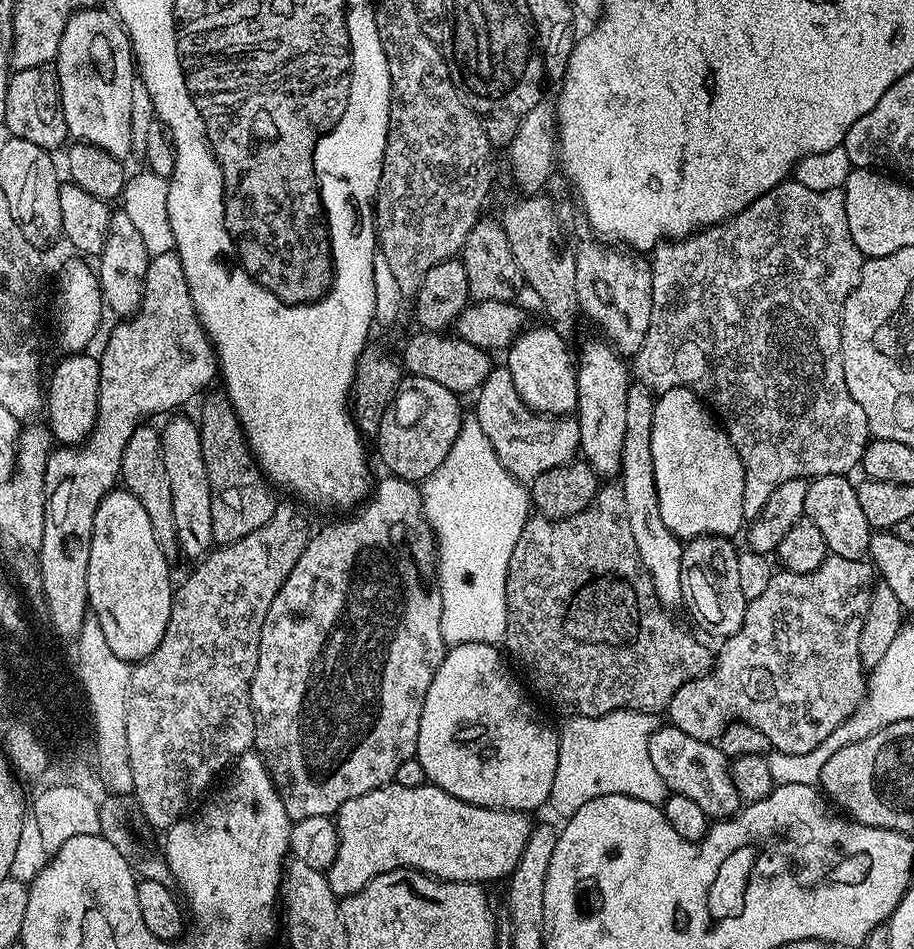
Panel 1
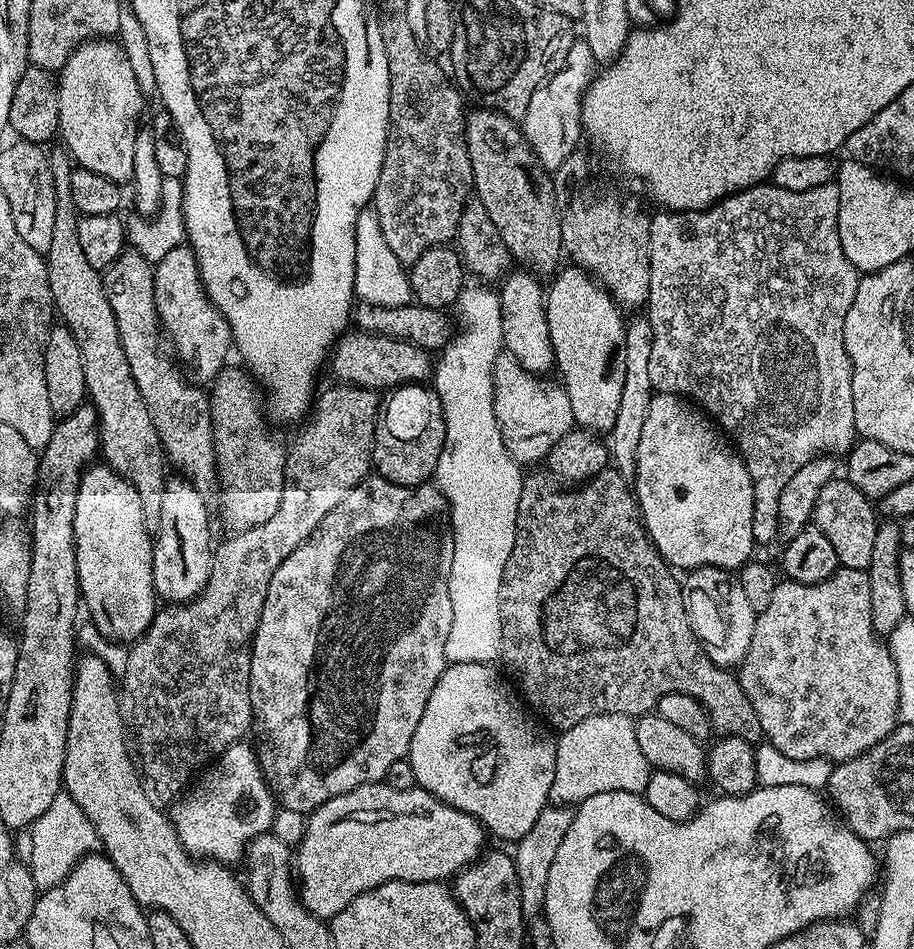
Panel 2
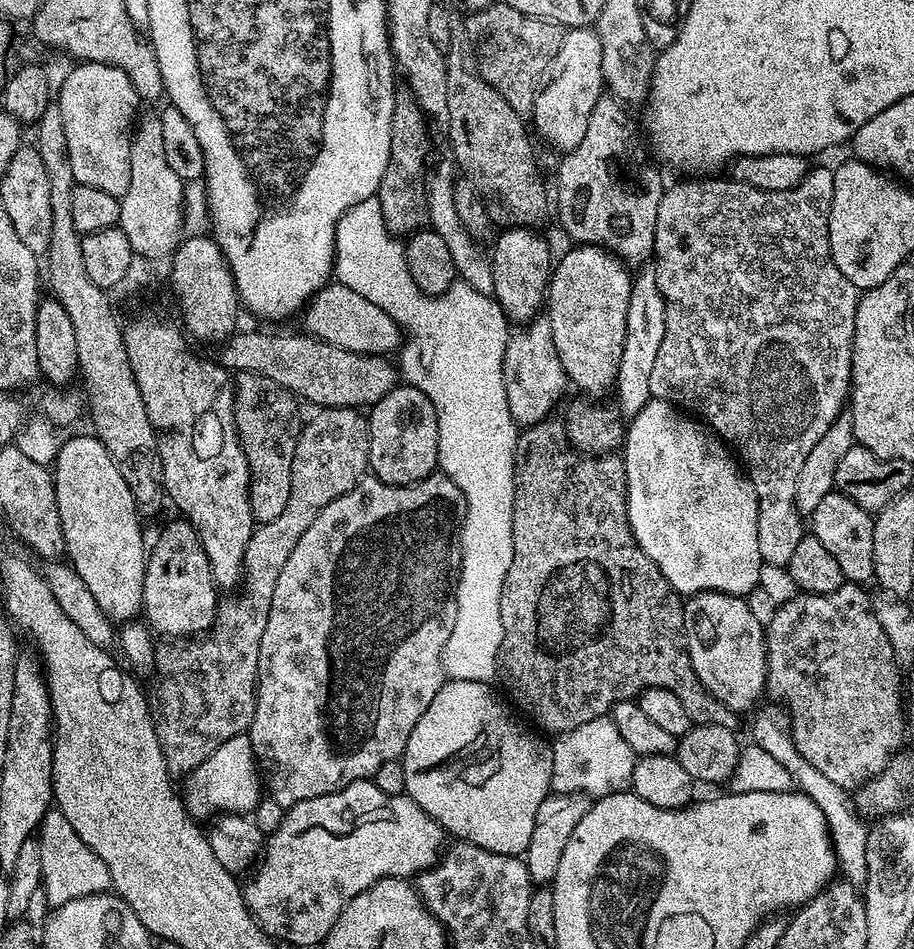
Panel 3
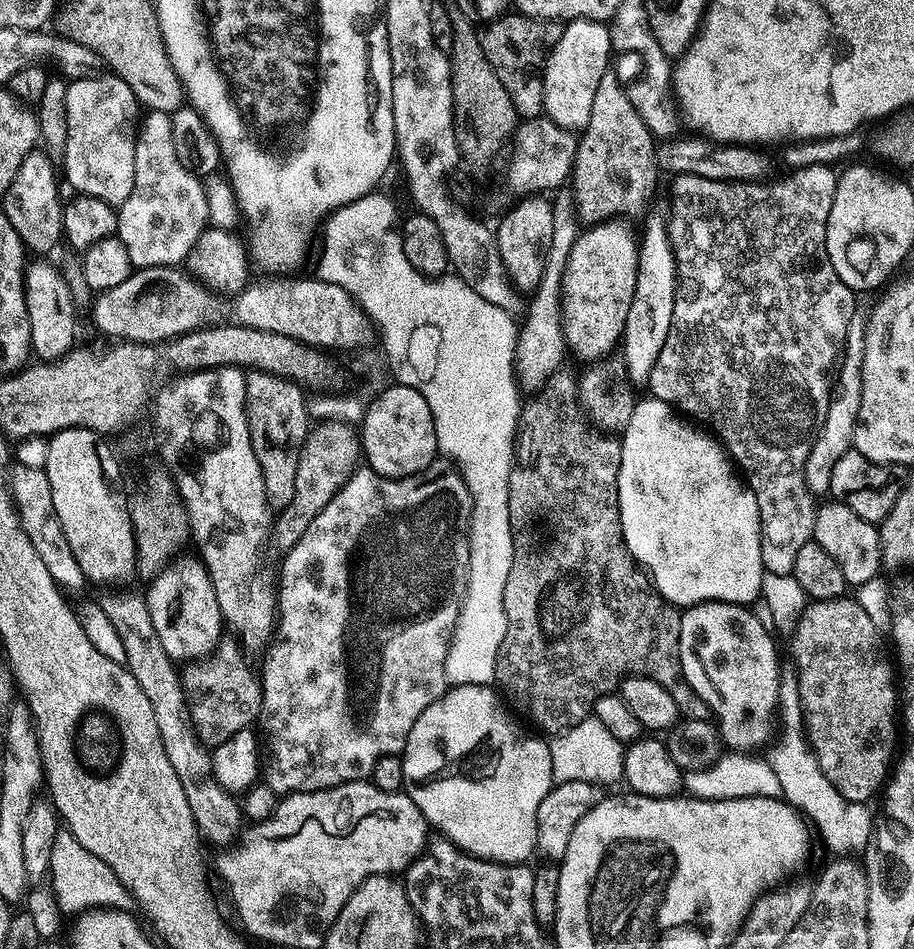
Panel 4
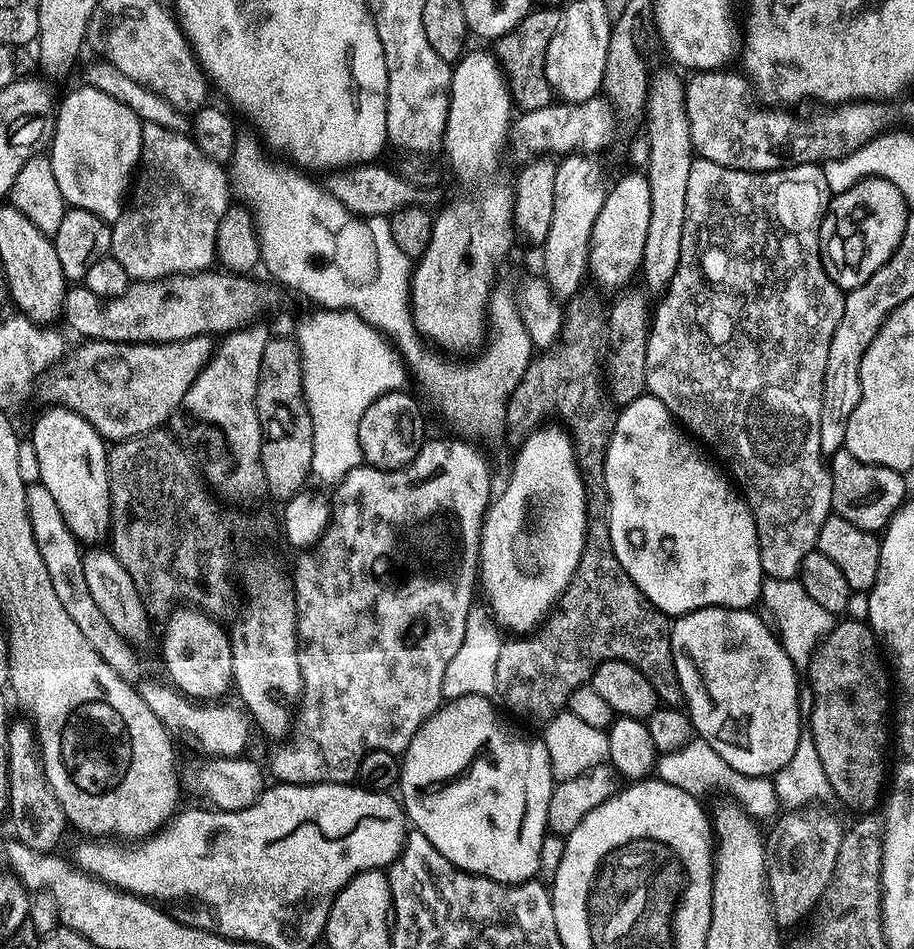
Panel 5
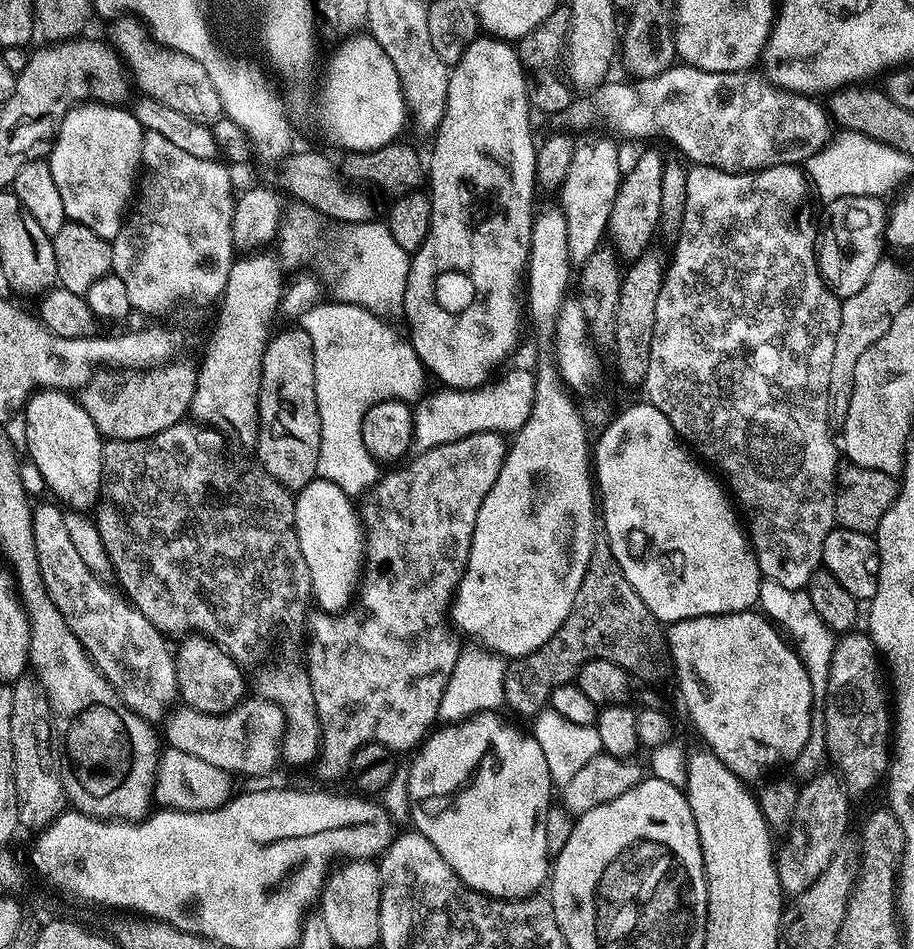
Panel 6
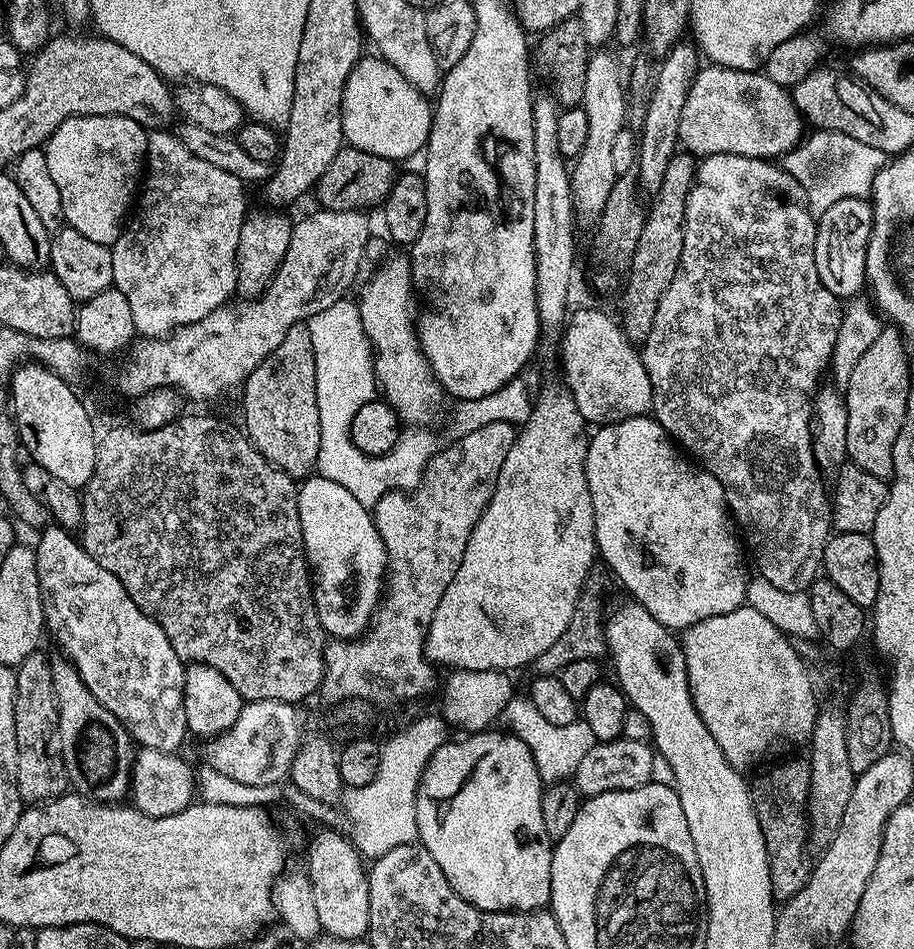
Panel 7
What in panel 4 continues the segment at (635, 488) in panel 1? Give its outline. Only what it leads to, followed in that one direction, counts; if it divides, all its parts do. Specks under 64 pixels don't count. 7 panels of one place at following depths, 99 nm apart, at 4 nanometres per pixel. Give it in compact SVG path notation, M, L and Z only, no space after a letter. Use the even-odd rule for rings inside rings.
M660 208L650 212L643 217L644 233L641 231L638 236L638 282L634 286L634 302L630 302L630 314L626 314L622 337L622 355L626 370L636 386L647 385L650 370L654 370L654 362L658 362L658 354L662 354L666 334L670 334L670 322L674 318L676 301L676 259L668 233L669 213Z

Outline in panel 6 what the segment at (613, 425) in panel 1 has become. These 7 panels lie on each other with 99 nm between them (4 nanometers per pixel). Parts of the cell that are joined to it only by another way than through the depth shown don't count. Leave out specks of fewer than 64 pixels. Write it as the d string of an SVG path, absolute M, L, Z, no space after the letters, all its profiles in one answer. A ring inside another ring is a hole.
M646 150L641 160L630 171L623 173L620 189L614 198L614 206L608 222L607 239L617 257L631 262L642 253L649 251L652 235L657 235L660 227L660 210L662 204L662 170L665 157L652 150Z

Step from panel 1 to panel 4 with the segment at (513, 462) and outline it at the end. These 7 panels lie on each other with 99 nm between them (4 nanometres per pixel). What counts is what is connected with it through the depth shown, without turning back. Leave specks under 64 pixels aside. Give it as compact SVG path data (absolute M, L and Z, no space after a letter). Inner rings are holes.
M557 191L551 197L551 201L554 210L554 235L550 238L550 254L546 254L546 266L542 270L542 278L527 301L527 312L519 325L517 338L516 376L519 387L524 390L539 388L561 367L560 362L563 360L564 354L566 355L564 315L562 314L562 280L564 267L570 258L570 250L582 231L582 224L578 219L576 202L571 191Z

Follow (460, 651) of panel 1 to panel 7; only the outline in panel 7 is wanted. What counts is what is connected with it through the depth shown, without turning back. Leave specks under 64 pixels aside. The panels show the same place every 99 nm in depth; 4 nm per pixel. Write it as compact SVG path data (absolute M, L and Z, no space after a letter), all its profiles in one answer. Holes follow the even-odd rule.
M485 730L465 735L464 740L449 739L430 758L426 770L420 779L416 795L416 821L418 822L418 840L426 850L430 850L430 858L442 866L442 874L446 874L446 882L460 897L484 912L534 912L543 909L552 899L550 886L550 866L552 865L552 849L554 841L546 834L546 822L542 822L542 794L546 787L538 774L538 766L526 746L507 730Z

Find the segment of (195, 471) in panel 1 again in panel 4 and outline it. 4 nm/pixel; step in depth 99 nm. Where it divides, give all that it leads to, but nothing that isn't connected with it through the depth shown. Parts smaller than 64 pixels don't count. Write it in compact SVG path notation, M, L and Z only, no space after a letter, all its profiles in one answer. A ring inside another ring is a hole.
M196 558L184 559L164 568L147 585L146 599L150 622L154 622L154 631L158 633L158 642L162 642L162 650L166 650L173 662L200 662L217 651L222 640L220 631L223 633L226 625L203 563Z

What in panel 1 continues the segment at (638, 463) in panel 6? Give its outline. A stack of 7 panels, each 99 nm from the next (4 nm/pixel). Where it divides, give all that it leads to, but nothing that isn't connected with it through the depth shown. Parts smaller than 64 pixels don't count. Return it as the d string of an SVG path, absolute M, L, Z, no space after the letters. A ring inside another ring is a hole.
M675 388L659 393L655 397L654 426L650 430L650 454L654 458L654 486L658 490L658 510L662 513L662 522L681 542L691 542L701 538L732 538L735 532L745 527L746 521L742 510L742 490L744 489L744 467L738 450L730 442L727 432L718 423L717 417L706 407L703 400L689 388Z

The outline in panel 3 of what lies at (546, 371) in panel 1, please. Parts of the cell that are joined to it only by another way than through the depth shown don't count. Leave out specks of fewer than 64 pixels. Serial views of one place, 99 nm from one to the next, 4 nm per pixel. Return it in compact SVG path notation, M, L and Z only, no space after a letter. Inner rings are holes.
M505 227L497 238L496 245L490 248L494 286L492 296L500 304L509 321L523 326L535 320L545 307L548 282L552 278L554 255L548 244L531 227ZM540 308L540 309L539 309Z

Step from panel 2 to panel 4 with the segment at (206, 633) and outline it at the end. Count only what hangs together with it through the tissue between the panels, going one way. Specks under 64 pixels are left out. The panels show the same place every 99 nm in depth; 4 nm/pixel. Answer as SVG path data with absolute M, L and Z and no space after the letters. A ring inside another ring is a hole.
M320 422L309 431L303 446L303 454L298 460L298 478L294 481L294 499L290 506L279 509L274 520L274 544L281 550L293 548L306 534L306 526L322 514L322 506L338 494L338 490L356 471L362 460L362 449L358 432L344 422ZM221 643L215 654L185 667L188 669L182 672L184 696L188 700L192 725L200 741L209 750L238 734L238 730L252 728L260 718L262 694L257 675L244 665L245 657L241 649L235 643L232 644Z

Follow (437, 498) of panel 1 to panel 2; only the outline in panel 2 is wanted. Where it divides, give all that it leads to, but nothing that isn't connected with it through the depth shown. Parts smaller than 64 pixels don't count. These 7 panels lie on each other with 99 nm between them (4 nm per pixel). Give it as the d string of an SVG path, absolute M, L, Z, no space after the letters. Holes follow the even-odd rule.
M472 286L465 287L464 291L461 292L460 298L458 301L459 307L464 307L464 328L468 332L457 331L453 335L452 339L449 340L448 345L446 345L442 351L439 353L438 359L434 364L434 391L436 397L442 402L442 410L444 411L444 421L446 422L446 438L444 439L444 445L442 446L442 454L438 458L438 466L436 467L436 475L434 477L434 483L437 488L439 488L440 493L445 496L448 500L448 511L452 513L452 537L456 539L454 542L454 562L452 563L452 577L450 578L450 606L454 606L454 622L450 622L450 638L446 638L446 658L448 659L448 664L461 664L462 662L478 662L479 664L492 664L493 661L499 657L500 647L502 646L502 618L500 617L500 587L502 586L502 574L506 570L506 562L510 558L510 550L514 546L514 534L516 533L516 515L518 514L518 498L522 494L522 486L524 485L524 476L522 475L521 465L517 464L513 456L508 453L506 450L506 442L502 438L500 433L500 427L498 426L498 418L494 416L494 382L492 381L492 371L494 370L494 358L498 358L498 354L504 348L504 331L502 330L502 310L500 309L500 297L495 291L492 292L491 287L480 286L484 288L472 288Z

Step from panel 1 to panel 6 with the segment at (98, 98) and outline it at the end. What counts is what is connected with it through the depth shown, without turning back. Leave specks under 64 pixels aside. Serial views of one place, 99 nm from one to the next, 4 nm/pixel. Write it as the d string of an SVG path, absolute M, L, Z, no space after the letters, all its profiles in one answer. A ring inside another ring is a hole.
M81 102L68 111L47 161L71 223L90 226L109 242L117 236L138 188L144 134L136 115L124 106Z

